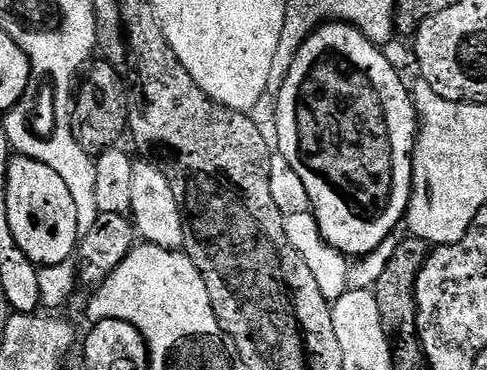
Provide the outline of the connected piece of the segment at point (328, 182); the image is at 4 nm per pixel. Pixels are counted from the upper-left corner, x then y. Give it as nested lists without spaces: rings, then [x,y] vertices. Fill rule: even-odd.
[[[327,22],[317,28],[298,48],[296,58],[284,78],[284,86],[276,93],[278,100],[278,148],[284,158],[288,158],[292,170],[304,181],[304,190],[308,190],[310,211],[320,226],[320,234],[333,248],[340,250],[348,258],[361,258],[376,250],[381,244],[391,239],[394,227],[401,225],[406,218],[410,205],[410,192],[414,189],[414,142],[418,134],[419,120],[415,115],[414,102],[411,99],[411,89],[402,81],[400,73],[394,69],[394,64],[385,56],[383,49],[374,44],[360,30],[351,24]]]

